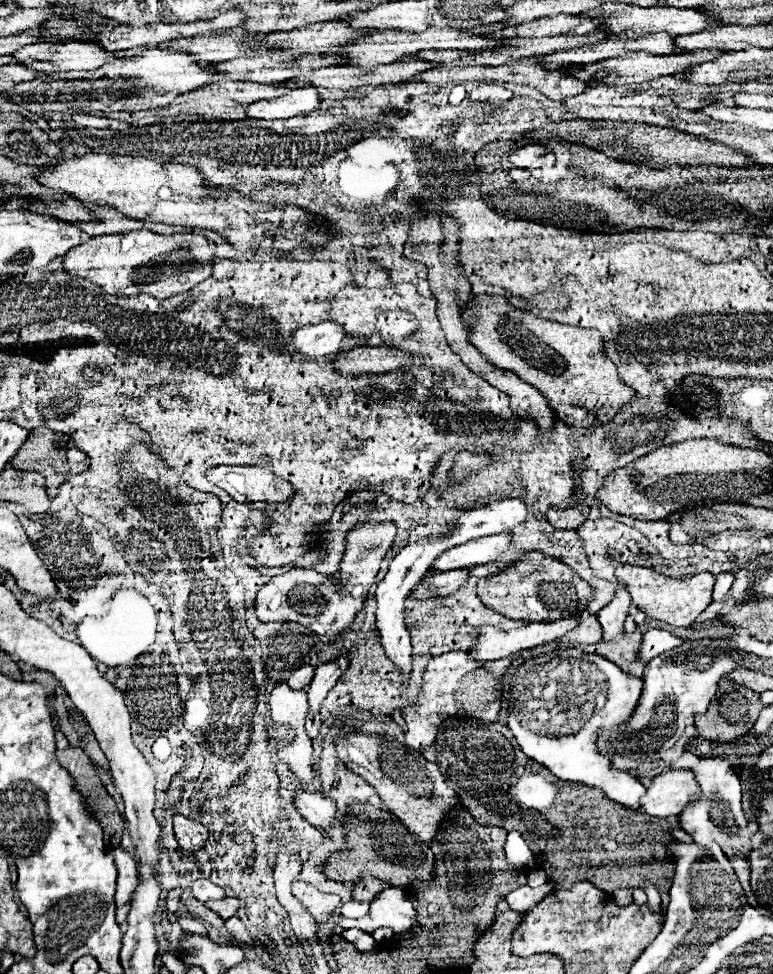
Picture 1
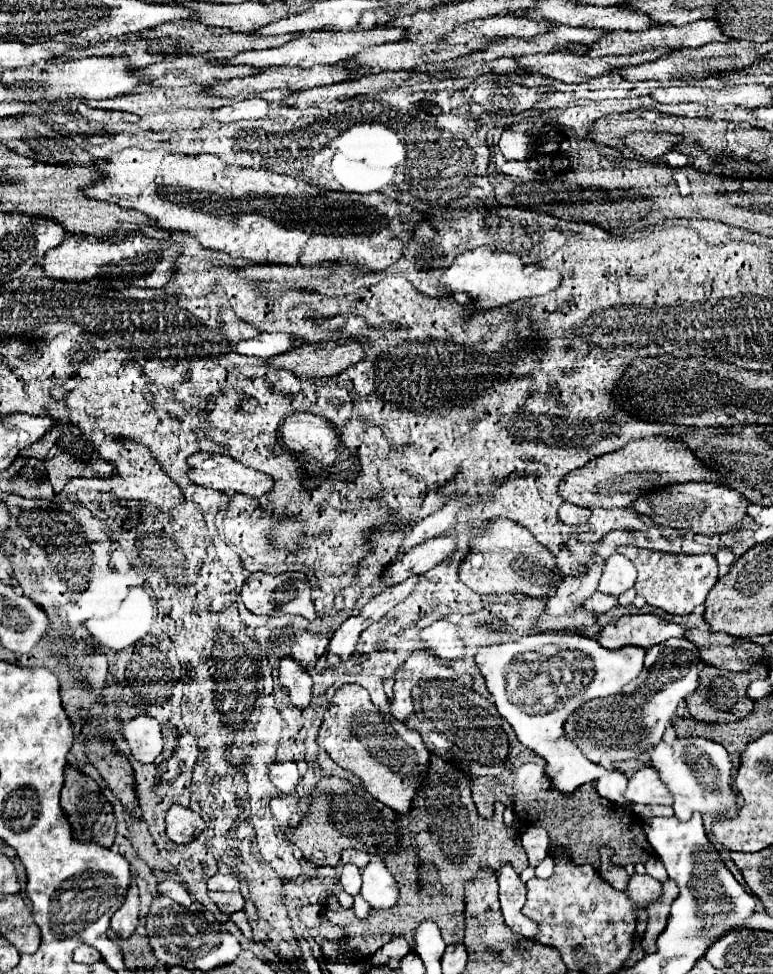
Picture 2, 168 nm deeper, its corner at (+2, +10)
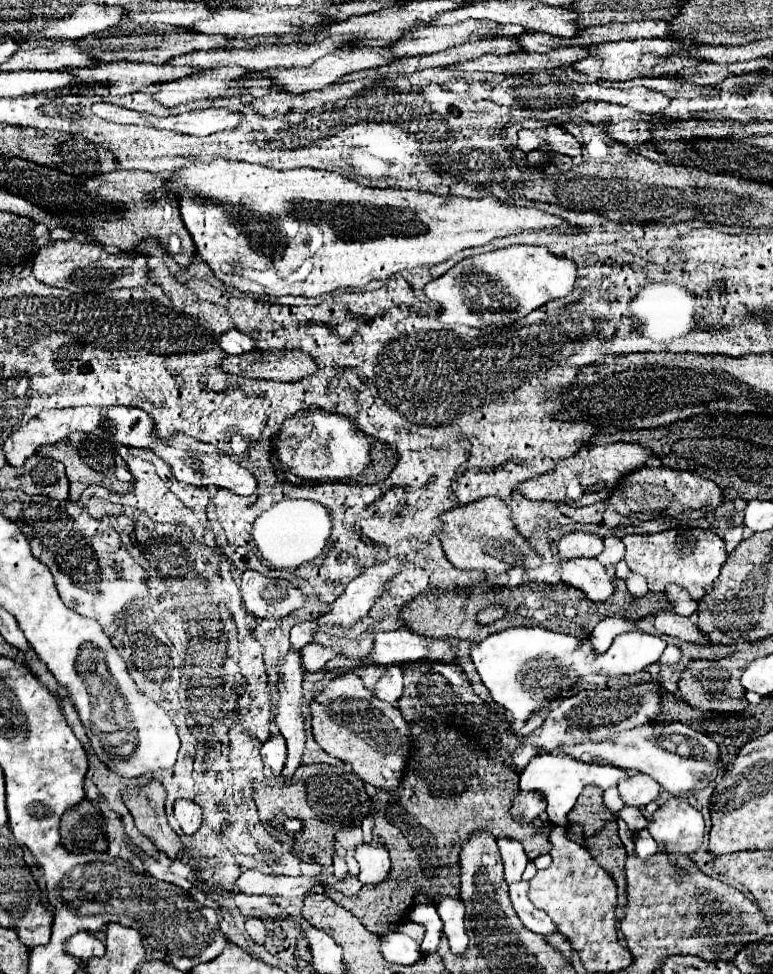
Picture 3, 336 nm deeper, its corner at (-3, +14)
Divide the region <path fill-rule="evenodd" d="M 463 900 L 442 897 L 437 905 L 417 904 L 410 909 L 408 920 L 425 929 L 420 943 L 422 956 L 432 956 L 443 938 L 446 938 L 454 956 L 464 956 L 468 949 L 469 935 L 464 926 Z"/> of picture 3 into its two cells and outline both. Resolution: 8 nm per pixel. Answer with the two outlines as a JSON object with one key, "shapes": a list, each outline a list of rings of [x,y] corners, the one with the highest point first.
{"shapes":[[[[442,897],[436,905],[443,926],[443,934],[454,956],[464,956],[468,949],[469,935],[465,930],[463,900]]],[[[415,905],[413,909],[410,909],[408,920],[422,925],[422,928],[425,929],[423,941],[420,943],[420,951],[422,956],[432,956],[437,952],[444,938],[444,925],[442,925],[436,905]]]]}

